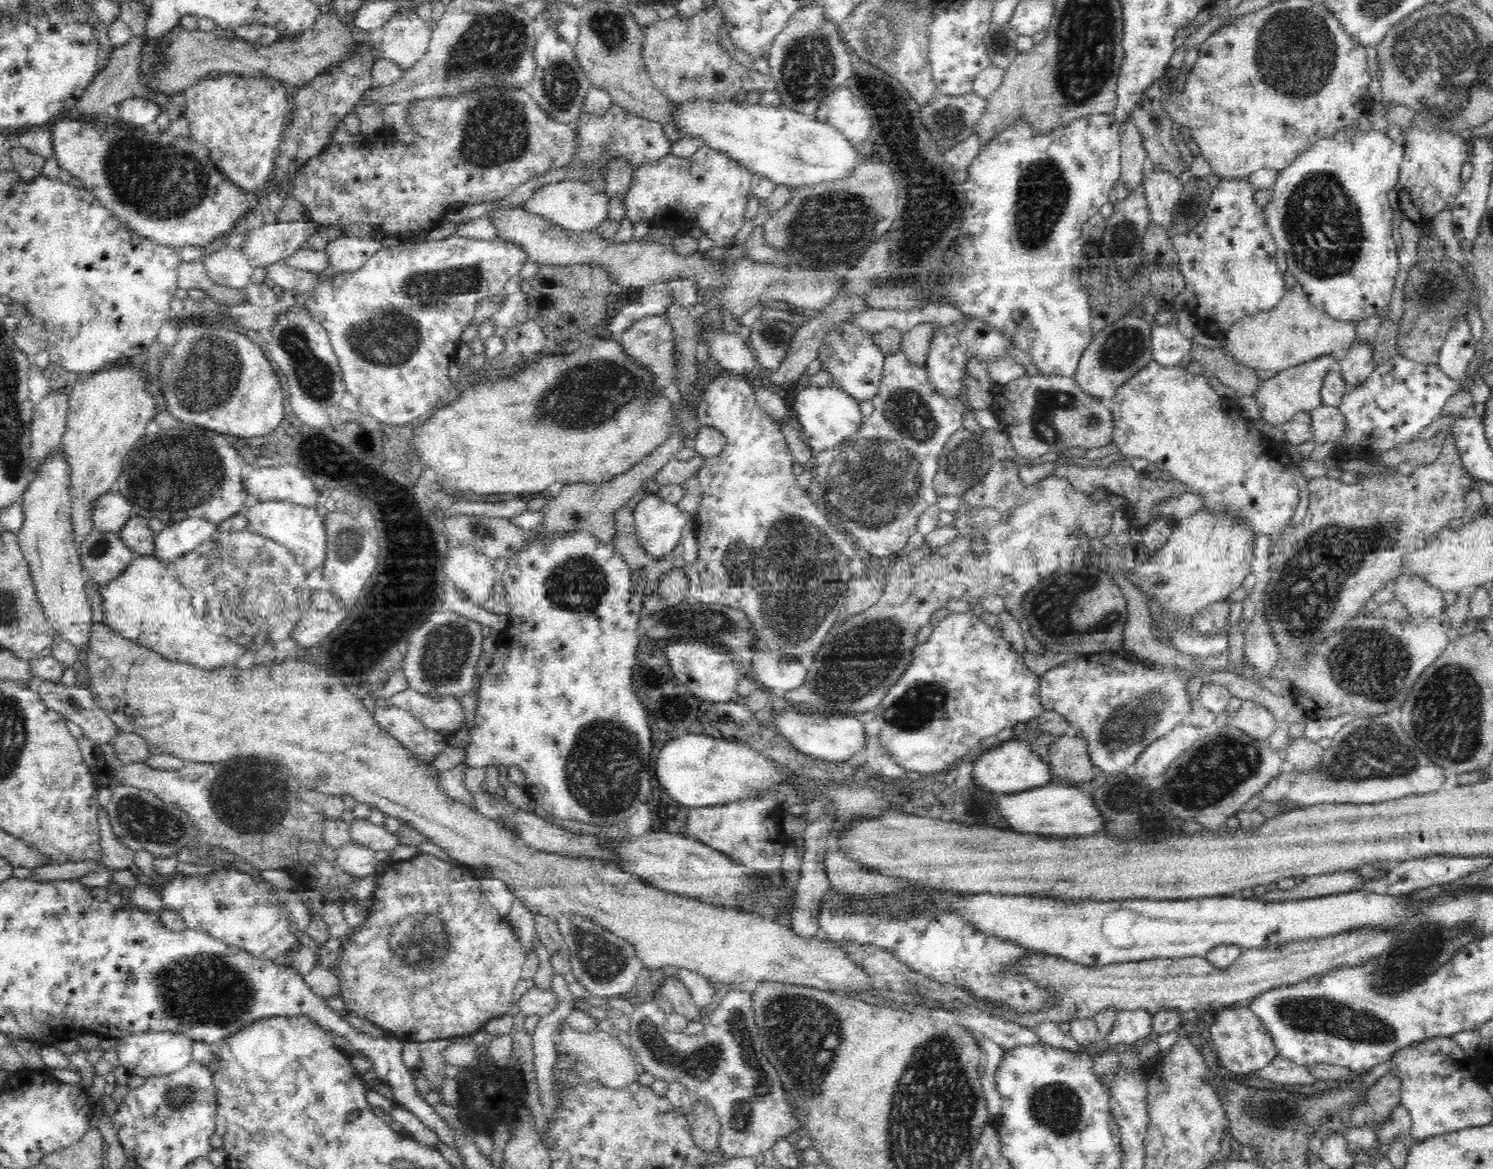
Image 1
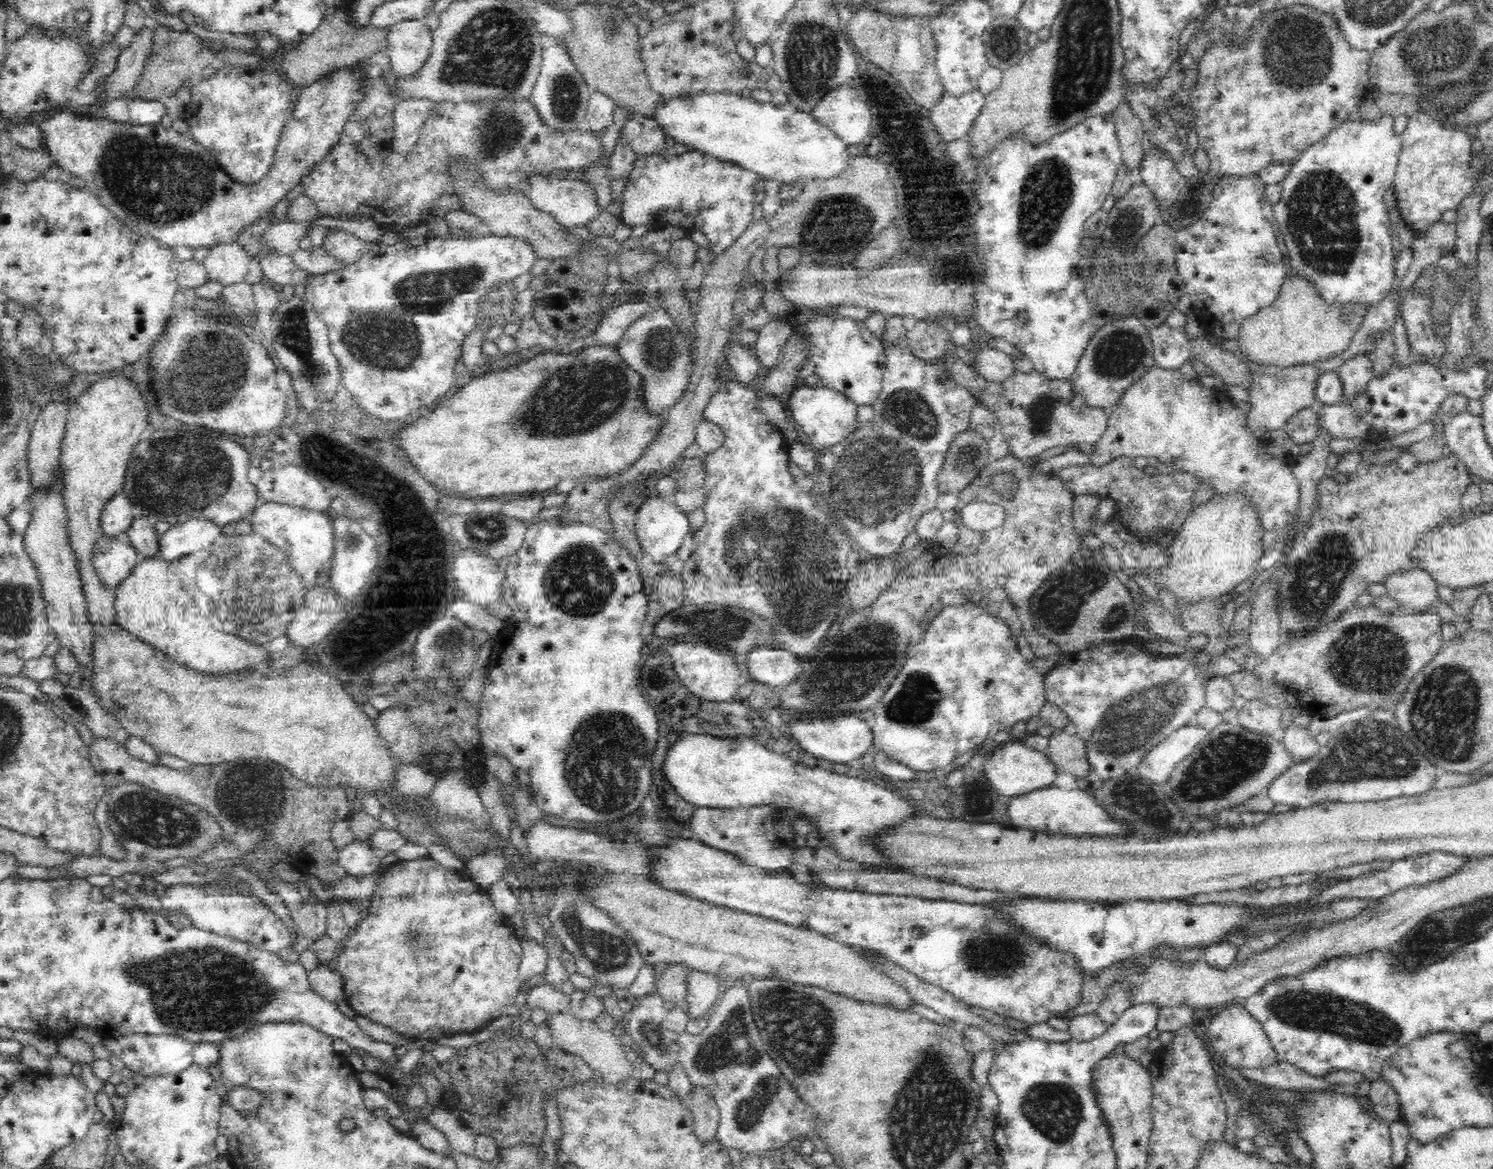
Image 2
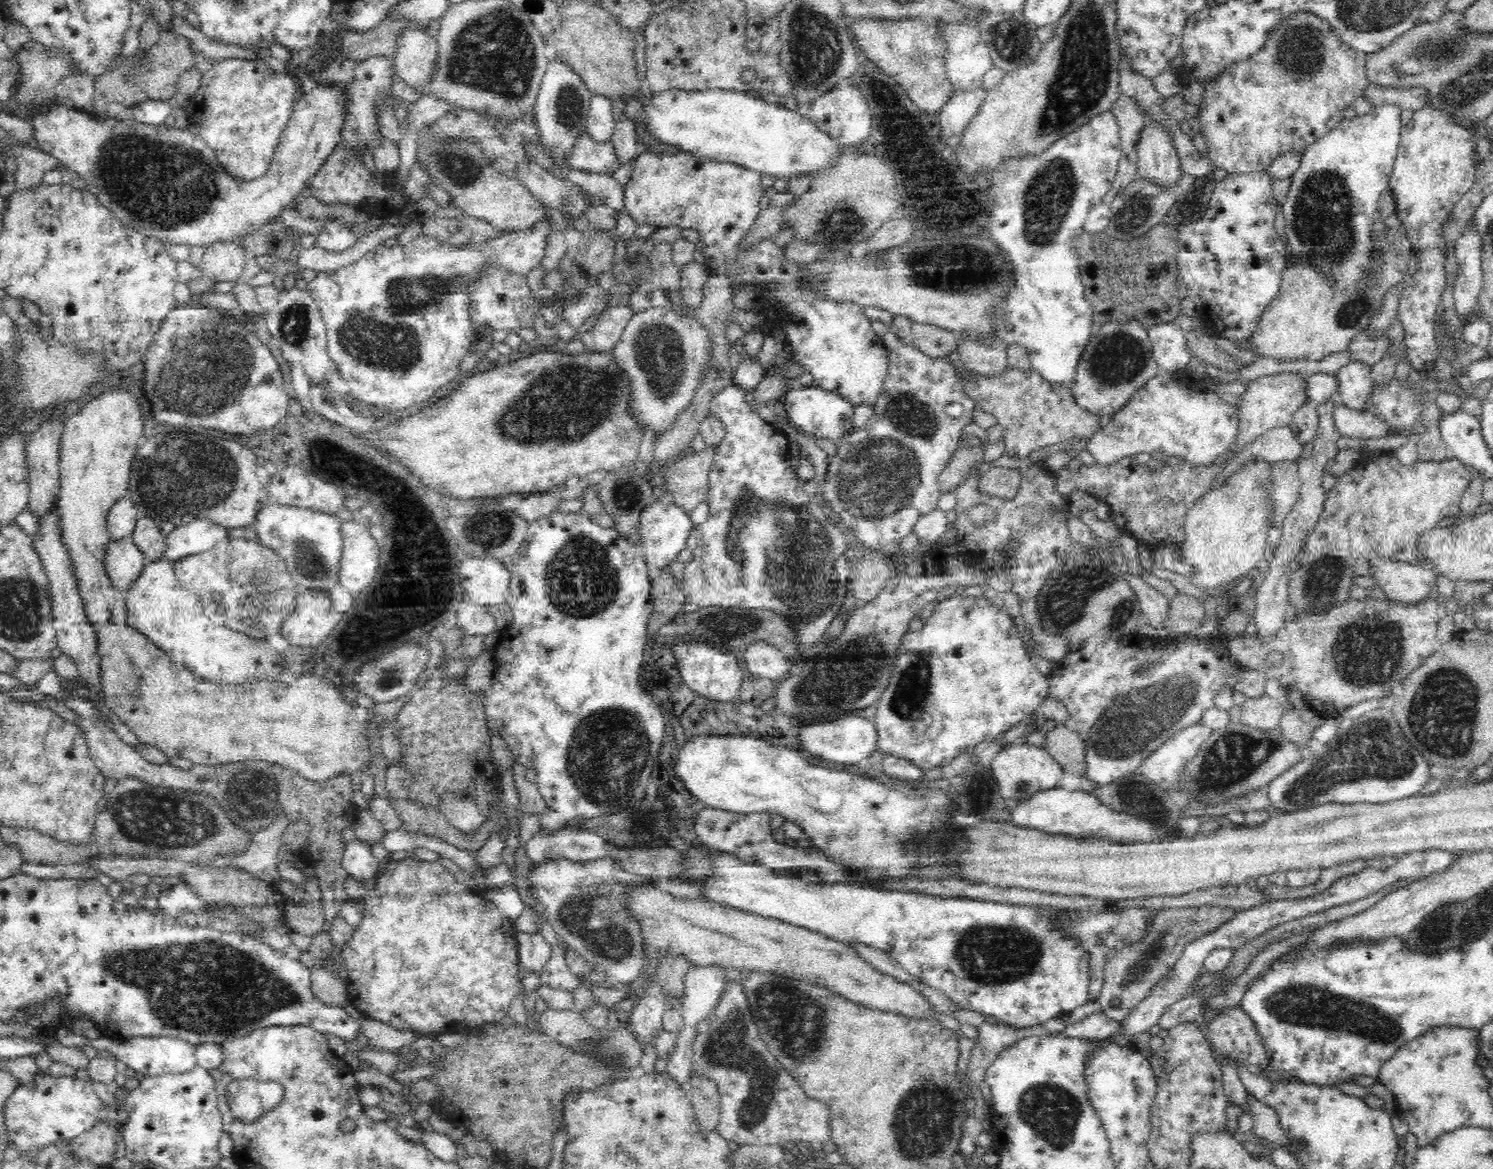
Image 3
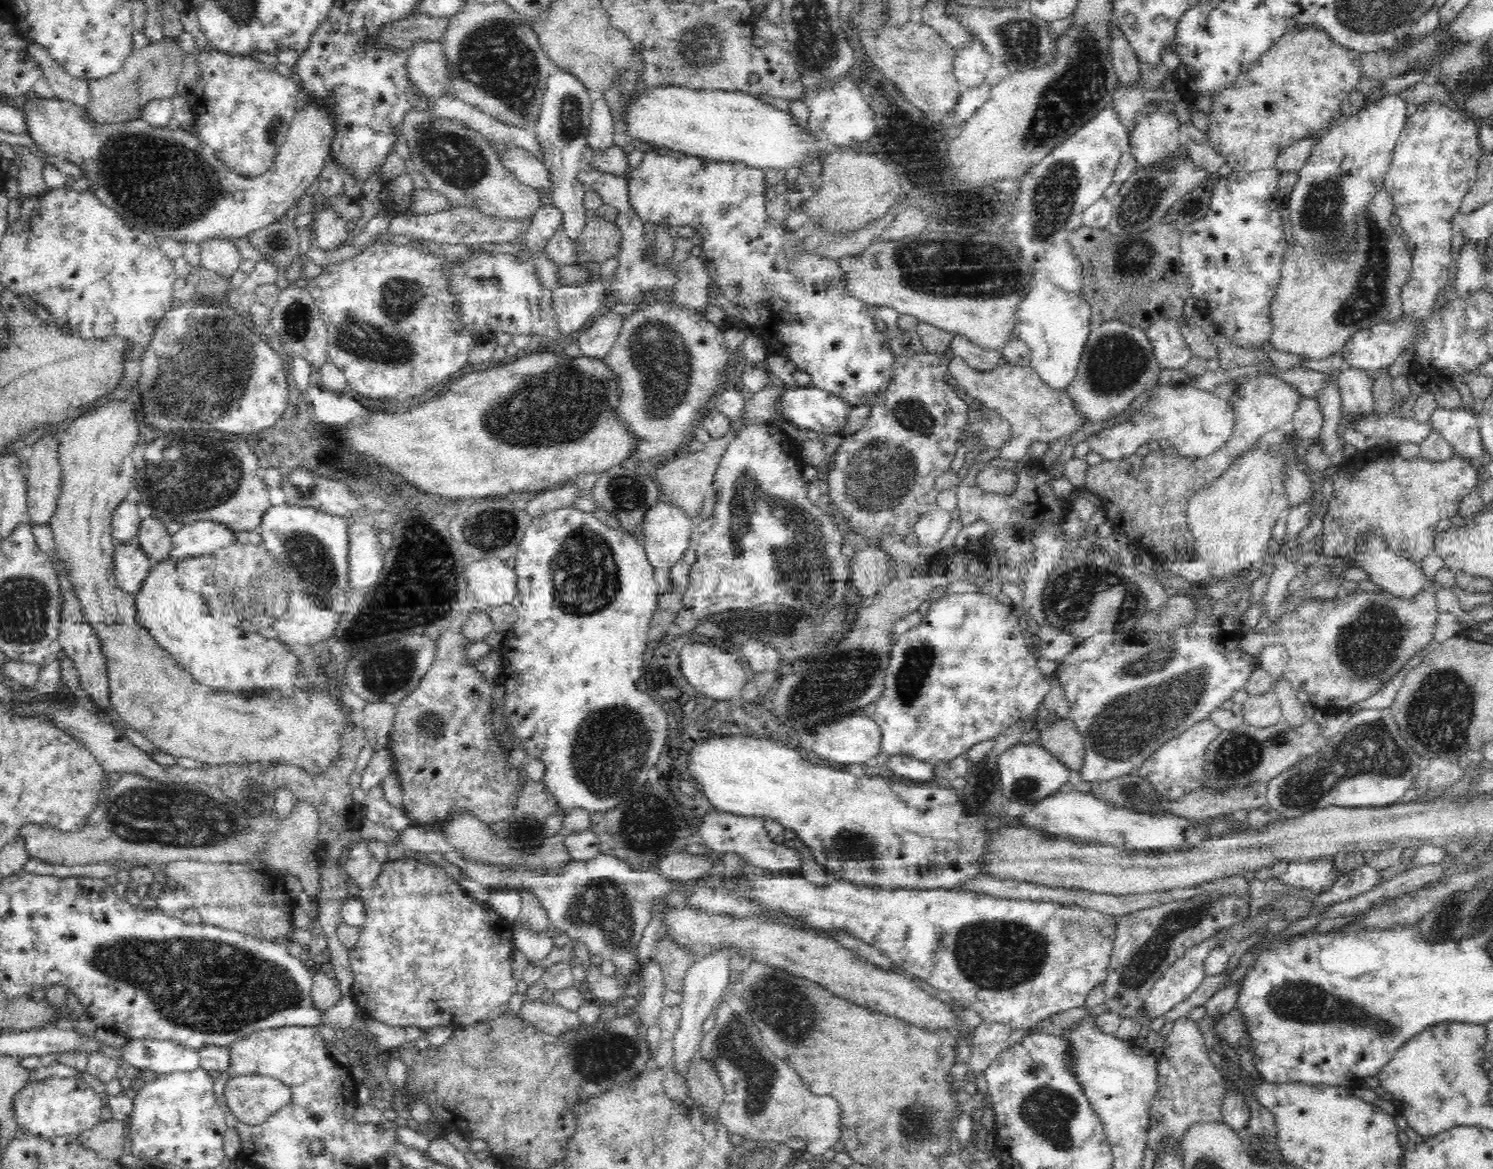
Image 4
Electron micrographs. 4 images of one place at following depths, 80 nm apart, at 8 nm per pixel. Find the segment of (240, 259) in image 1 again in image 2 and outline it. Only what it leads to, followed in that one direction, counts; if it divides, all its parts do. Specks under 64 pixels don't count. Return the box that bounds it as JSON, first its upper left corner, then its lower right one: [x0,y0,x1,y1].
[202,242,251,287]

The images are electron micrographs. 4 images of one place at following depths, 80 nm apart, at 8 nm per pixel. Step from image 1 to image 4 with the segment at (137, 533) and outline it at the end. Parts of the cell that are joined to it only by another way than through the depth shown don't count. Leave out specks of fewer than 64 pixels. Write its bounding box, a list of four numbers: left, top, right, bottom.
[136,516,172,563]

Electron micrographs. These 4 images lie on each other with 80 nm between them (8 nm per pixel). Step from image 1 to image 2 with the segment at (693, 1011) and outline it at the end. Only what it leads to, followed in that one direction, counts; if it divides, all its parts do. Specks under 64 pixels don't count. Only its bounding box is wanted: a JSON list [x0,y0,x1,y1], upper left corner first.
[655,963,690,1012]

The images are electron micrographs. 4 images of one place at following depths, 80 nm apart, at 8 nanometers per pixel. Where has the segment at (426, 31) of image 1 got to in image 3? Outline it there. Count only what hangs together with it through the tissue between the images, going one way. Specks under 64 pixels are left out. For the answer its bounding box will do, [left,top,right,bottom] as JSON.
[396,30,438,92]

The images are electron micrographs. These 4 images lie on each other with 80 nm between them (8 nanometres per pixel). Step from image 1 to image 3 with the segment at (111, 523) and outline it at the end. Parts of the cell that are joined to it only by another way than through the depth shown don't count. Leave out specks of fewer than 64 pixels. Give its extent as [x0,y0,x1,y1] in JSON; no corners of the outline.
[108,498,138,540]

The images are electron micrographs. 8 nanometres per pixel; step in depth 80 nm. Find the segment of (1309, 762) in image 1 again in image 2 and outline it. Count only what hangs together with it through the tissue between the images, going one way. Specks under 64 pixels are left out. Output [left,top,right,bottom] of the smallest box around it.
[1282,721,1320,764]

